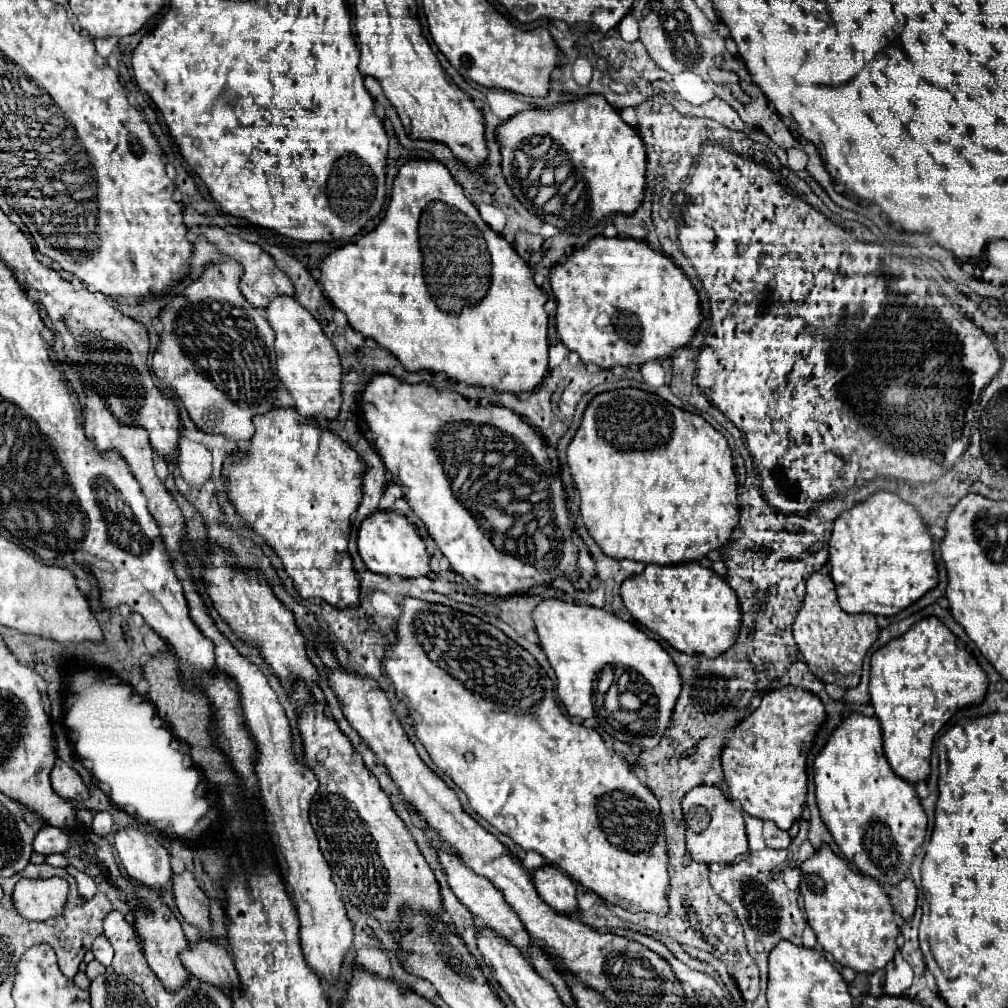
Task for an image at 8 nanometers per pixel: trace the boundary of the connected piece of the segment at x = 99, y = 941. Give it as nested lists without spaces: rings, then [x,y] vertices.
[[[100,934],[100,936],[94,940],[94,944],[92,944],[92,954],[94,954],[94,958],[96,958],[100,964],[102,964],[102,962],[112,962],[114,952],[112,952],[112,946],[110,946],[106,934]]]

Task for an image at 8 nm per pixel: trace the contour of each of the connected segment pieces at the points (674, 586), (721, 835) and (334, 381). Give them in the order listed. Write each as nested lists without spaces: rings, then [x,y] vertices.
[[[700,562],[674,566],[648,564],[644,572],[624,580],[620,596],[628,612],[642,626],[686,654],[702,654],[708,658],[722,654],[732,646],[742,622],[734,590],[712,568],[706,568]]]
[[[696,786],[692,788],[684,800],[682,800],[682,812],[688,816],[688,832],[694,832],[702,824],[696,822],[700,816],[700,810],[704,810],[704,836],[686,836],[686,850],[694,858],[694,862],[700,864],[710,864],[710,862],[726,862],[732,864],[744,854],[748,854],[748,840],[746,840],[746,830],[744,830],[744,814],[724,798],[720,788],[716,786]]]
[[[278,296],[264,308],[266,320],[276,332],[276,356],[278,356],[278,378],[294,398],[296,412],[306,418],[334,418],[342,404],[340,398],[340,360],[332,342],[324,336],[314,316],[294,298]]]

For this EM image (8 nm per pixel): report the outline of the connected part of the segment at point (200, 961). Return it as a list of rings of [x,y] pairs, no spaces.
[[[204,940],[196,946],[190,946],[190,950],[182,952],[180,958],[186,970],[198,980],[224,992],[230,992],[234,986],[240,988],[234,960],[226,948]]]

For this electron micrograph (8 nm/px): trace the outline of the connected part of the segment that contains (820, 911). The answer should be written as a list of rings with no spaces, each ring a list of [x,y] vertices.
[[[822,844],[812,858],[800,866],[800,894],[808,924],[812,926],[818,944],[834,956],[836,962],[854,968],[856,972],[882,970],[896,952],[898,924],[894,922],[892,906],[886,892],[870,876],[854,872],[830,846]]]

